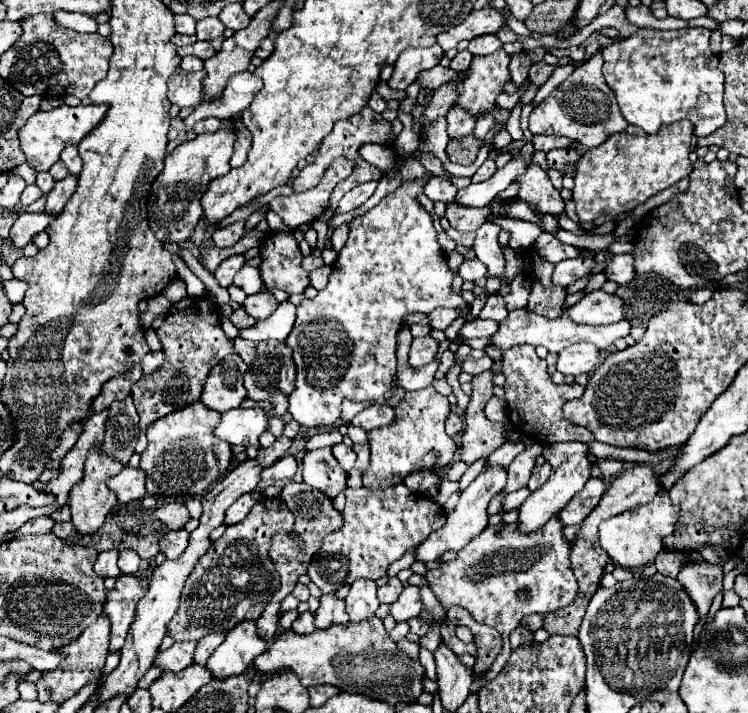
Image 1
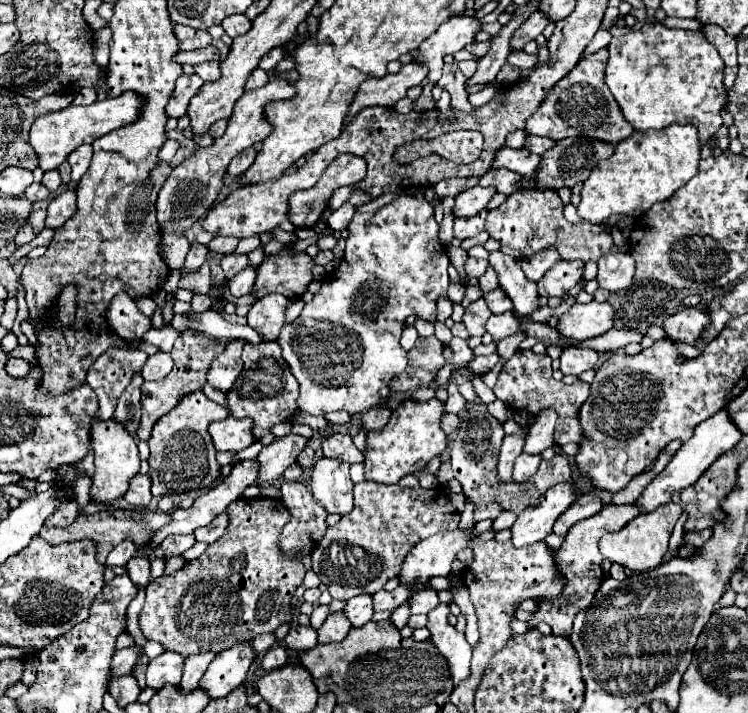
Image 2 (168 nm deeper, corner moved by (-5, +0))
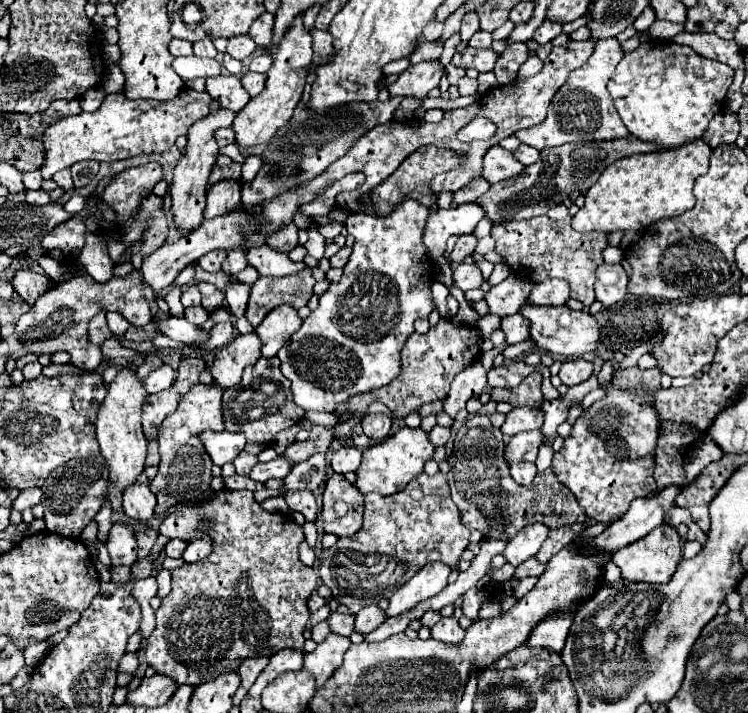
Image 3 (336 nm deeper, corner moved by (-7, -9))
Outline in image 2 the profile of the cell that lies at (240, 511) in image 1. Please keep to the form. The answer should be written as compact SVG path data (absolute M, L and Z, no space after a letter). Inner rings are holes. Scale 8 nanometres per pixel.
M225 510L225 512L221 512L211 524L207 524L205 528L197 528L197 532L193 532L193 534L195 534L195 540L197 540L197 542L207 542L207 544L211 544L211 542L219 540L219 538L225 534L227 526L229 526L229 514L227 514L227 510Z

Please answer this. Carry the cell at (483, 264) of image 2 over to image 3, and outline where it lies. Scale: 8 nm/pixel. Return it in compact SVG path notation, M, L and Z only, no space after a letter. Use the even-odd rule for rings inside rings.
M459 263L453 267L453 281L461 291L479 289L483 285L481 271L475 263Z

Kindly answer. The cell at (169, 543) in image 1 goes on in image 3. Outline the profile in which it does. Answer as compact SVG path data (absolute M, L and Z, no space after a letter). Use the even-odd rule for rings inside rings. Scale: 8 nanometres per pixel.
M171 539L167 545L165 545L165 555L167 557L181 557L183 551L185 551L187 543L181 541L181 539Z

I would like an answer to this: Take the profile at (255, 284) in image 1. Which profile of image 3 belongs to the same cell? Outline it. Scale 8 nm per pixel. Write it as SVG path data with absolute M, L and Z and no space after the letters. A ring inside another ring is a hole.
M239 281L231 283L225 291L225 301L227 301L227 309L233 317L243 317L245 309L247 309L247 299L249 299L249 285L243 285Z

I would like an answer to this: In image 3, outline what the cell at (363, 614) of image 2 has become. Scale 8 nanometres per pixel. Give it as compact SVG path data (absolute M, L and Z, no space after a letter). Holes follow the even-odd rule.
M331 611L331 615L327 617L327 623L329 623L329 629L335 633L335 635L343 635L343 637L349 637L353 633L353 615L343 615L343 613L337 613L337 611Z

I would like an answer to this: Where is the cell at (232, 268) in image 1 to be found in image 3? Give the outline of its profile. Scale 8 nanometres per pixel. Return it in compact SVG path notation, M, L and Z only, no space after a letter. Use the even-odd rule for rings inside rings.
M231 249L227 251L227 259L223 261L223 273L227 275L237 275L247 267L247 257L245 249Z

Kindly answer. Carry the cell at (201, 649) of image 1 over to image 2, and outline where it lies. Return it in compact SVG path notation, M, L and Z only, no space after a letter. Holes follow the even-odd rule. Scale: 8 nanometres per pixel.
M201 652L197 656L187 656L185 660L185 670L183 670L183 680L181 680L181 690L183 692L191 692L199 686L201 676L205 674L209 662L215 658L215 652Z

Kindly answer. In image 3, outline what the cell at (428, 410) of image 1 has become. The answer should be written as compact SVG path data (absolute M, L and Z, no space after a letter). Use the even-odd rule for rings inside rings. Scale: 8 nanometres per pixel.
M401 427L395 435L391 435L389 439L367 447L363 451L363 461L359 465L357 473L357 481L355 487L367 495L367 493L381 493L381 495L393 495L401 489L407 487L407 483L411 479L415 479L417 475L423 473L423 465L425 461L429 461L433 457L433 445L429 441L429 435L421 429L409 429L409 427Z

